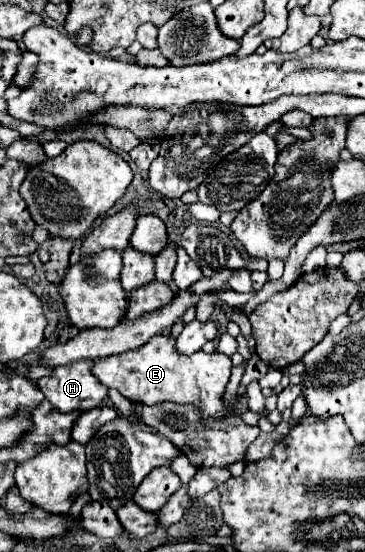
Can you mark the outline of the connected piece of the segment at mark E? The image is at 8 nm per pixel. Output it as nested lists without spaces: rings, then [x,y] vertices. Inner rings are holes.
[[[152,336],[144,346],[106,356],[102,360],[94,362],[92,374],[106,386],[116,388],[122,396],[126,396],[132,402],[142,402],[148,406],[154,406],[158,402],[176,402],[176,404],[194,404],[200,408],[202,418],[224,418],[230,414],[230,410],[224,408],[222,394],[226,390],[232,362],[224,354],[206,354],[206,352],[194,352],[190,356],[180,354],[176,348],[176,338],[172,336]]]

